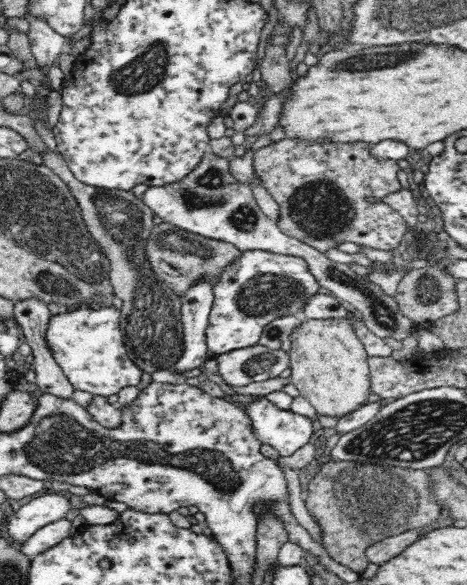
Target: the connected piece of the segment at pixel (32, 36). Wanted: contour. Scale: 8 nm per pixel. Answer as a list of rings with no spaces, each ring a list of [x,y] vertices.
[[[30,16],[27,20],[29,21],[29,44],[38,60],[38,69],[41,65],[53,64],[65,51],[67,39],[56,33],[44,16],[39,18]]]

